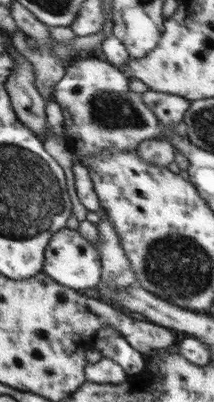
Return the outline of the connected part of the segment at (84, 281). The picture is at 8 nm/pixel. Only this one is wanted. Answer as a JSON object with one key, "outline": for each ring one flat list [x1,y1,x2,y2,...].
{"outline":[[66,227,59,231,50,241,46,253,45,272,52,275,63,286,78,290,99,289,104,278,104,264,101,250,94,246,79,229]]}

